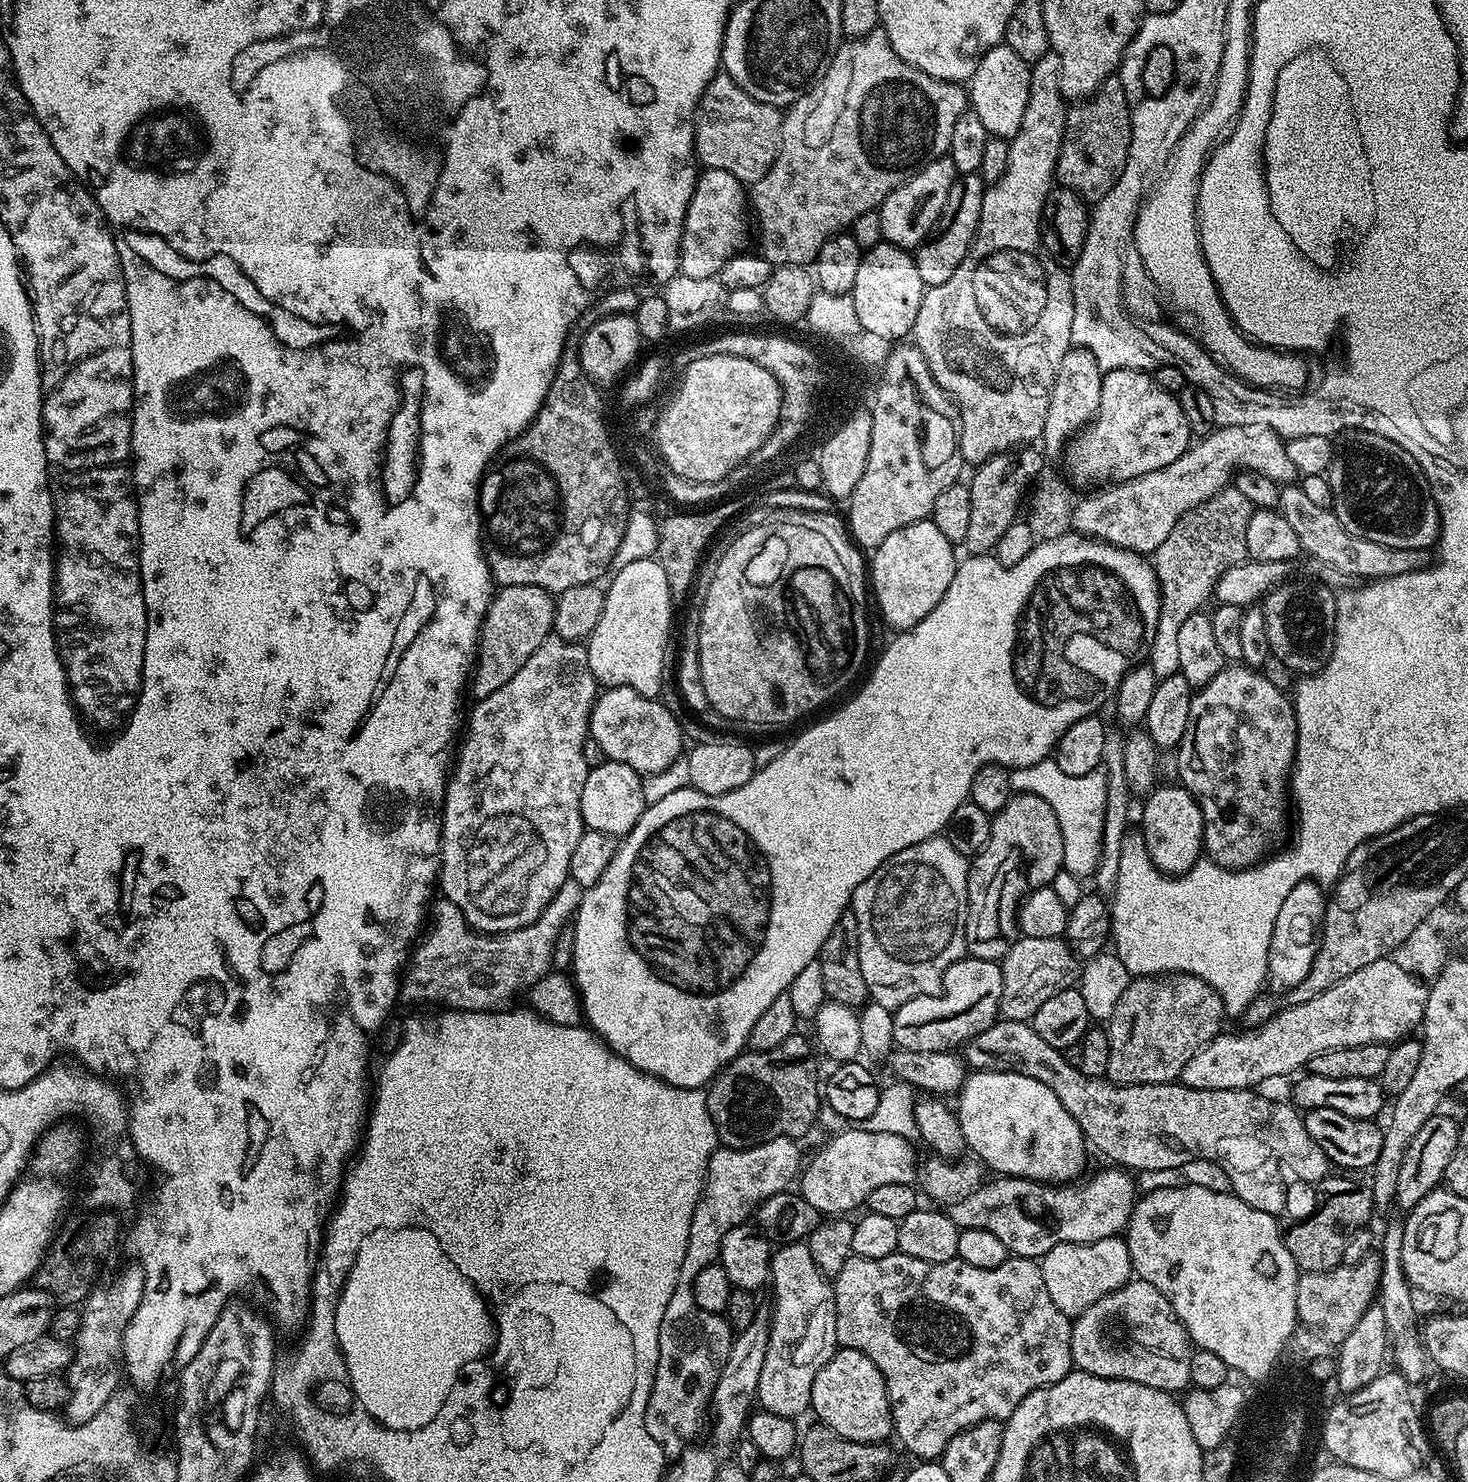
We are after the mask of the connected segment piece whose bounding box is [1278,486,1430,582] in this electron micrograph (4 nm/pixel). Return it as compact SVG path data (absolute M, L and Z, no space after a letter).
M1284 486L1280 488L1280 499L1278 510L1290 522L1294 534L1298 534L1298 542L1301 549L1314 560L1321 560L1323 564L1328 564L1334 570L1340 572L1341 577L1357 576L1357 581L1371 582L1381 580L1384 576L1397 576L1406 574L1414 570L1422 570L1430 563L1430 552L1426 548L1415 548L1414 550L1398 550L1390 546L1382 546L1382 542L1370 542L1370 538L1358 538L1338 522L1338 518L1332 513L1331 508L1323 508L1315 503L1311 503L1300 486Z

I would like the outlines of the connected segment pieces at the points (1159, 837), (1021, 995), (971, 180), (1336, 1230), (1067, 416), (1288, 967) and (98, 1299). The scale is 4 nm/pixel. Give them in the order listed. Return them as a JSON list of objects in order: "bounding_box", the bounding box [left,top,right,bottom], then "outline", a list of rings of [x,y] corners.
[{"bounding_box":[1139,782,1204,876],"outline":[[[1168,782],[1153,788],[1143,804],[1144,813],[1140,816],[1139,827],[1143,831],[1146,850],[1154,866],[1160,872],[1167,872],[1169,876],[1181,876],[1202,856],[1204,819],[1198,802],[1187,788],[1176,782]]]},{"bounding_box":[999,936,1078,1021],"outline":[[[1020,936],[999,961],[999,966],[1002,974],[1000,1016],[1006,1020],[1031,1021],[1042,1002],[1073,987],[1078,980],[1077,957],[1063,939]]]},{"bounding_box":[914,174,985,288],"outline":[[[978,174],[957,175],[950,186],[950,194],[946,194],[946,206],[942,206],[938,222],[928,231],[928,237],[916,245],[914,259],[918,266],[918,278],[922,278],[928,288],[942,286],[942,282],[948,281],[954,270],[962,266],[962,258],[966,258],[976,236],[976,228],[980,225],[985,187],[984,179]]]},{"bounding_box":[1283,1174,1374,1272],"outline":[[[1336,1174],[1329,1175],[1327,1178],[1319,1181],[1320,1201],[1316,1204],[1316,1209],[1309,1214],[1305,1220],[1300,1220],[1292,1229],[1283,1233],[1284,1245],[1286,1250],[1290,1250],[1290,1254],[1294,1258],[1297,1269],[1306,1272],[1328,1272],[1331,1268],[1339,1268],[1346,1250],[1346,1242],[1357,1232],[1359,1228],[1365,1227],[1374,1213],[1374,1205],[1372,1202],[1372,1189],[1367,1183],[1359,1184],[1356,1180],[1347,1180],[1347,1175]]]},{"bounding_box":[1042,347,1103,457],"outline":[[[1081,347],[1069,348],[1058,366],[1058,374],[1050,390],[1050,406],[1046,410],[1042,448],[1049,457],[1059,457],[1068,441],[1095,420],[1096,412],[1100,409],[1103,381],[1102,367],[1096,361],[1095,354]]]},{"bounding_box":[1267,880,1326,994],"outline":[[[1303,880],[1286,894],[1286,902],[1282,902],[1282,910],[1278,910],[1278,918],[1274,918],[1274,930],[1270,938],[1268,951],[1267,987],[1273,993],[1287,994],[1291,988],[1298,986],[1306,974],[1310,974],[1310,966],[1314,966],[1314,958],[1320,949],[1320,934],[1324,926],[1324,909],[1326,907],[1325,889],[1315,880]]]},{"bounding_box":[62,1266,144,1424],"outline":[[[132,1266],[120,1272],[105,1288],[96,1286],[82,1305],[80,1328],[76,1332],[72,1363],[66,1369],[70,1398],[62,1412],[69,1424],[81,1424],[94,1418],[117,1395],[120,1376],[125,1375],[124,1332],[138,1310],[144,1293],[144,1272]]]}]

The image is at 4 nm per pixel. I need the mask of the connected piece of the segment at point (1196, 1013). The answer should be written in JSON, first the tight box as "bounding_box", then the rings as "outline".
{"bounding_box":[1106,974,1226,1084],"outline":[[[1172,974],[1167,978],[1136,978],[1126,986],[1125,992],[1118,999],[1118,1004],[1114,1006],[1114,1012],[1106,1021],[1106,1033],[1109,1040],[1109,1066],[1107,1071],[1107,1079],[1113,1084],[1171,1084],[1179,1081],[1180,1071],[1186,1066],[1186,1062],[1190,1062],[1190,1058],[1194,1058],[1194,1054],[1198,1054],[1198,1050],[1202,1050],[1211,1040],[1221,1035],[1220,1028],[1226,1021],[1226,1013],[1224,1011],[1224,999],[1219,996],[1204,980],[1199,980],[1196,976],[1185,976],[1183,974]]]}

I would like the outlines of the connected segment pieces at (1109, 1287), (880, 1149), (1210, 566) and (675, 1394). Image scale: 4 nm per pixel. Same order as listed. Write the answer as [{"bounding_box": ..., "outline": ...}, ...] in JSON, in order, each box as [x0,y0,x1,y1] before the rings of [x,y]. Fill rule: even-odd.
[{"bounding_box":[1039,1236,1134,1318],"outline":[[[1120,1236],[1089,1244],[1059,1244],[1042,1257],[1039,1265],[1042,1282],[1046,1282],[1046,1291],[1050,1293],[1054,1306],[1070,1318],[1081,1316],[1098,1302],[1098,1298],[1106,1298],[1106,1294],[1118,1290],[1134,1276],[1128,1241]]]},{"bounding_box":[798,1126,918,1218],"outline":[[[864,1126],[845,1128],[848,1129],[838,1133],[825,1148],[820,1148],[813,1154],[812,1161],[803,1165],[798,1176],[801,1198],[832,1218],[852,1214],[848,1212],[861,1207],[870,1192],[878,1186],[890,1183],[912,1184],[918,1176],[918,1160],[916,1164],[916,1152],[908,1145],[909,1137],[872,1133]]]},{"bounding_box":[1146,486,1254,681],"outline":[[[1235,486],[1223,488],[1218,494],[1214,494],[1206,502],[1187,512],[1174,526],[1174,530],[1170,530],[1166,542],[1162,542],[1162,546],[1158,546],[1158,550],[1154,553],[1156,577],[1160,583],[1160,617],[1156,623],[1154,642],[1146,653],[1146,662],[1154,670],[1157,681],[1177,675],[1180,671],[1177,639],[1182,622],[1205,607],[1203,604],[1213,595],[1218,578],[1222,578],[1222,574],[1226,574],[1230,566],[1238,566],[1243,560],[1248,559],[1246,526],[1250,526],[1253,511],[1254,507],[1250,500]]]},{"bounding_box":[646,1255,734,1456],"outline":[[[685,1255],[679,1272],[679,1281],[675,1286],[674,1294],[671,1295],[670,1302],[667,1303],[666,1312],[663,1314],[662,1325],[659,1326],[658,1334],[658,1362],[655,1366],[655,1376],[652,1379],[652,1388],[650,1398],[646,1404],[646,1430],[649,1431],[650,1438],[654,1442],[658,1442],[660,1446],[666,1446],[664,1454],[668,1450],[680,1456],[687,1448],[688,1441],[686,1434],[692,1432],[694,1426],[702,1426],[700,1411],[707,1409],[711,1399],[711,1391],[692,1390],[693,1385],[713,1383],[720,1376],[721,1368],[725,1364],[726,1358],[729,1356],[730,1346],[732,1345],[732,1337],[734,1329],[728,1323],[726,1317],[721,1313],[702,1310],[696,1302],[694,1302],[692,1280],[698,1274],[699,1270],[704,1267],[700,1264],[700,1260],[688,1260]]]}]

